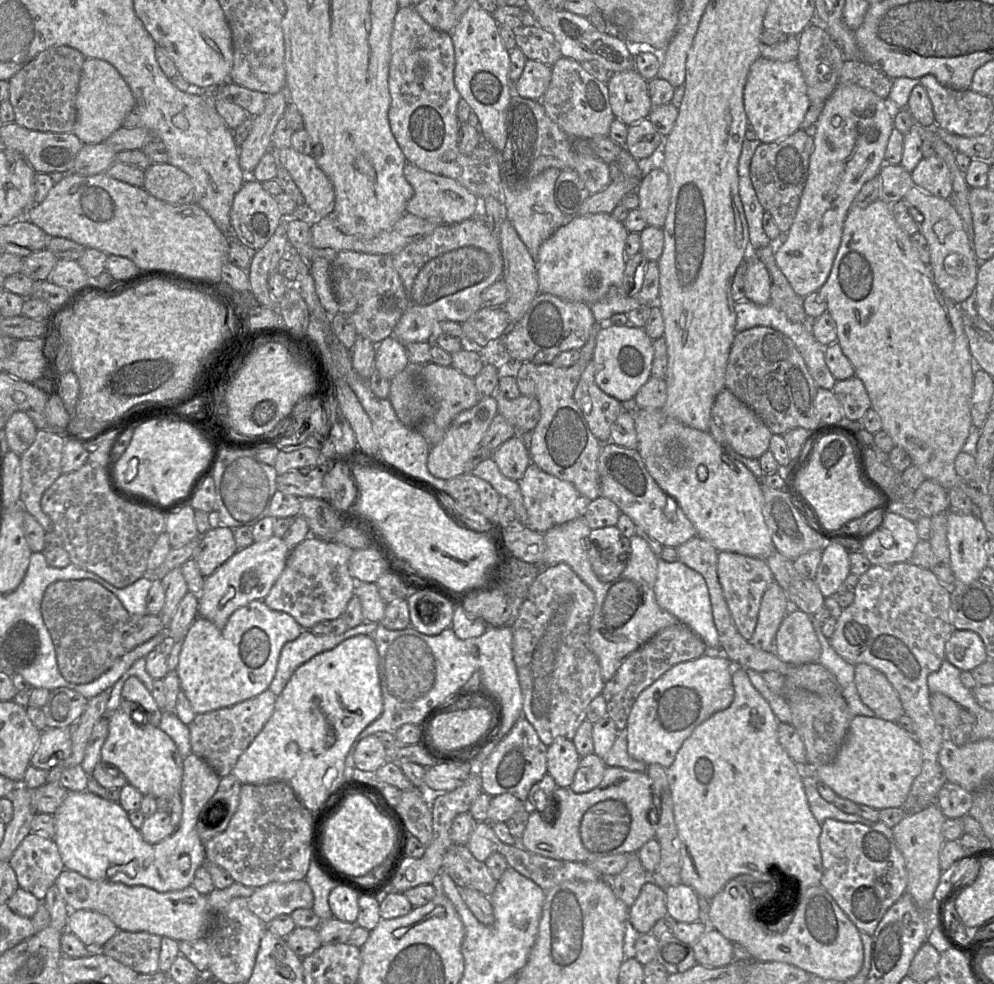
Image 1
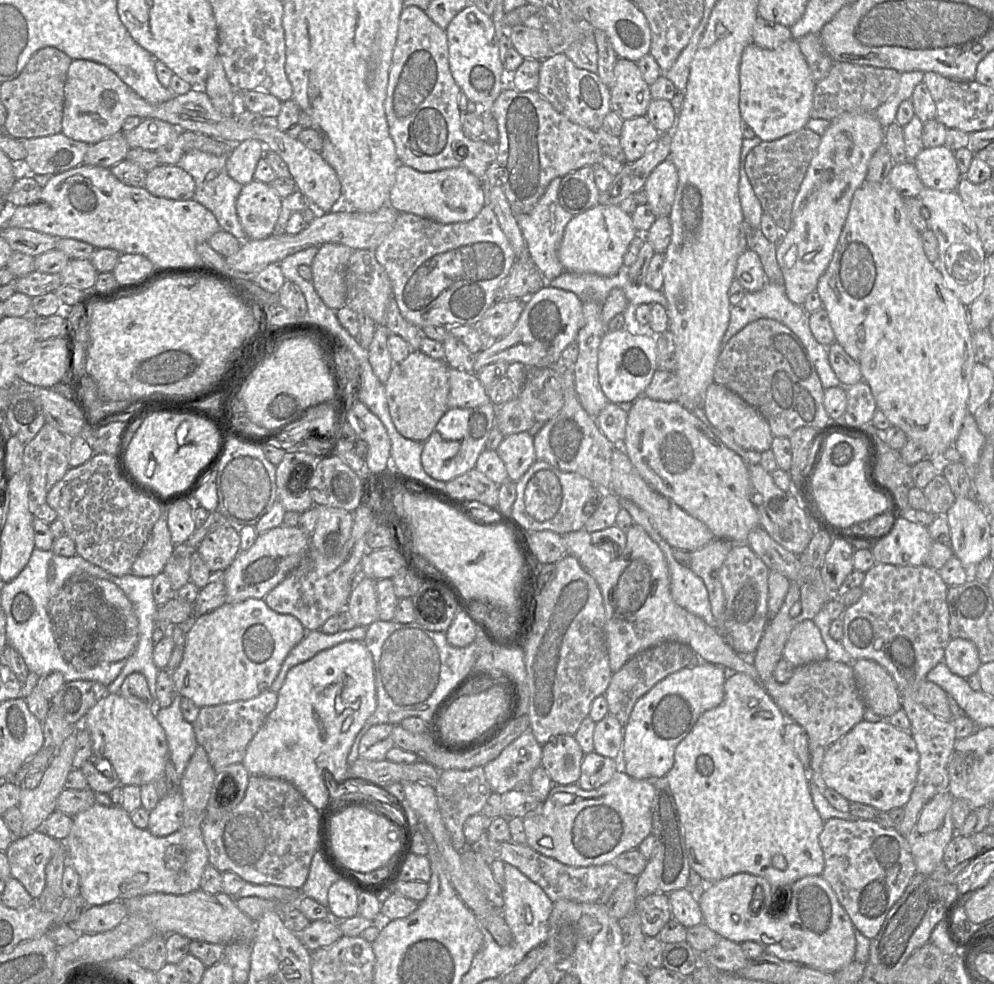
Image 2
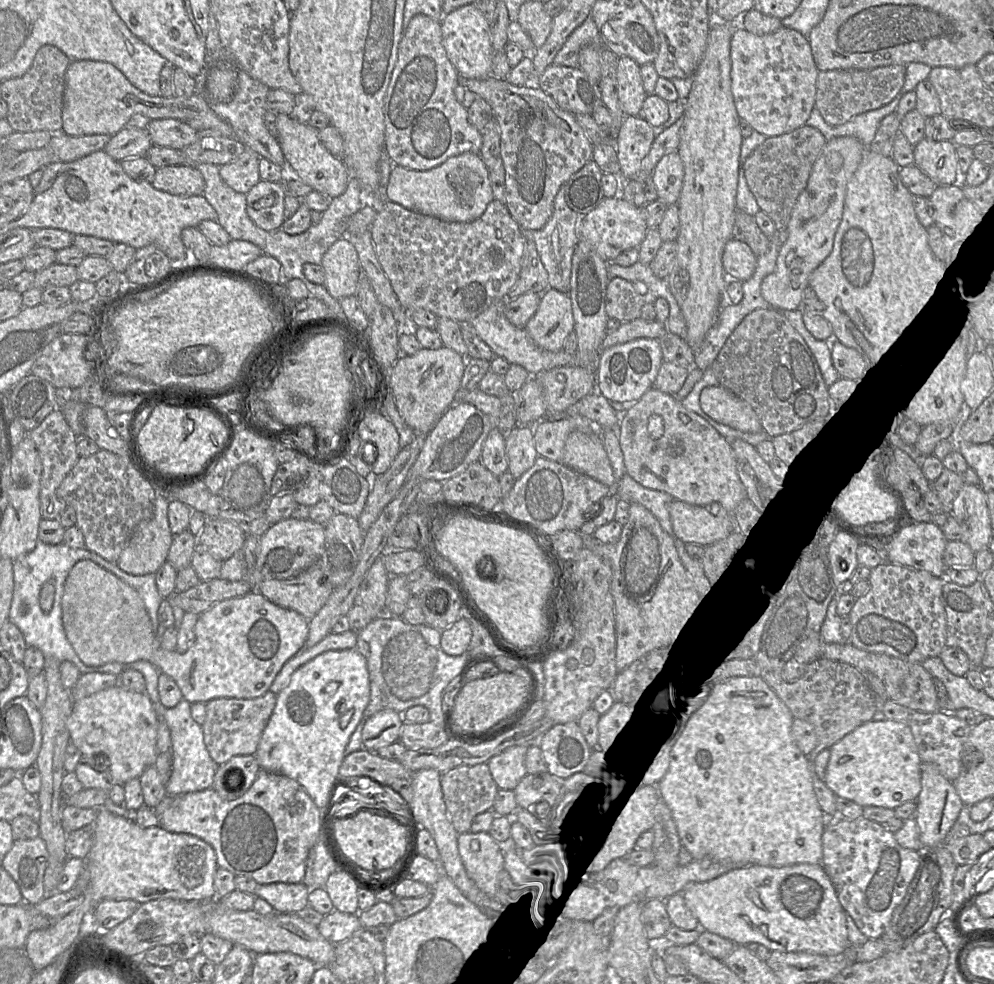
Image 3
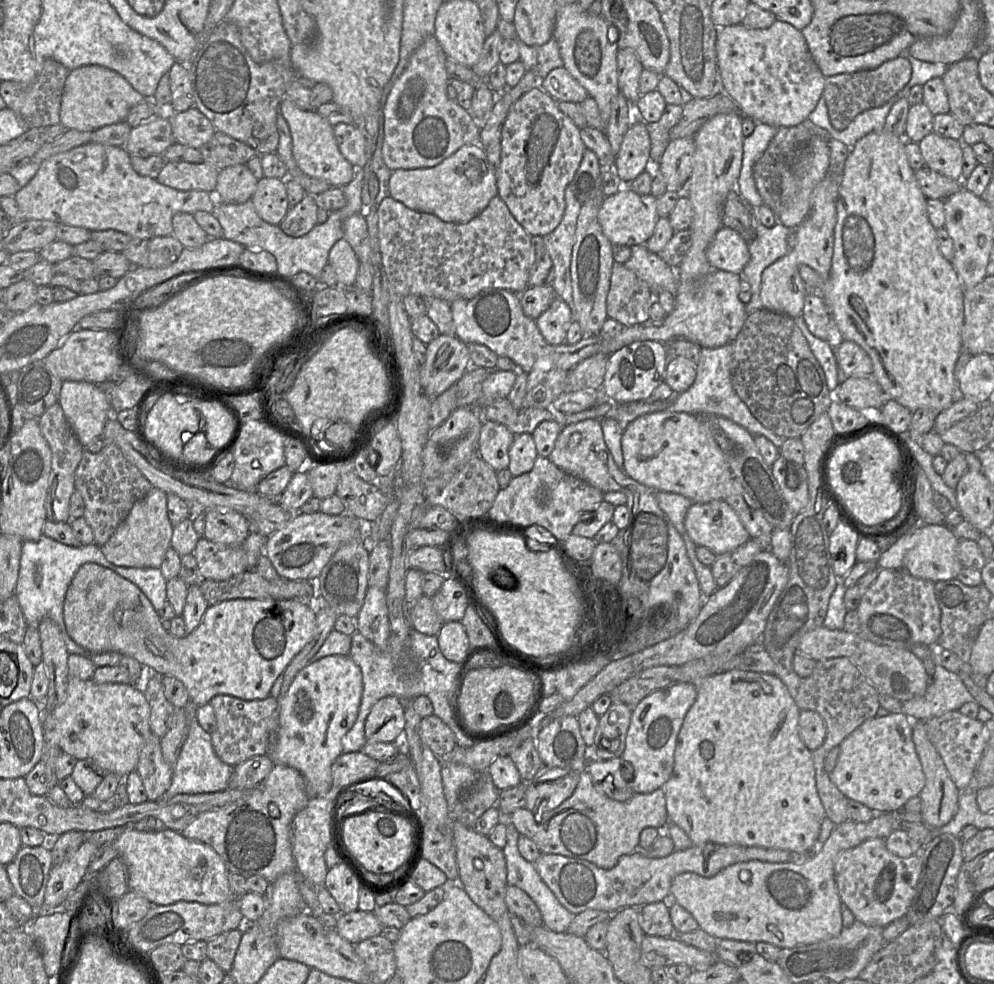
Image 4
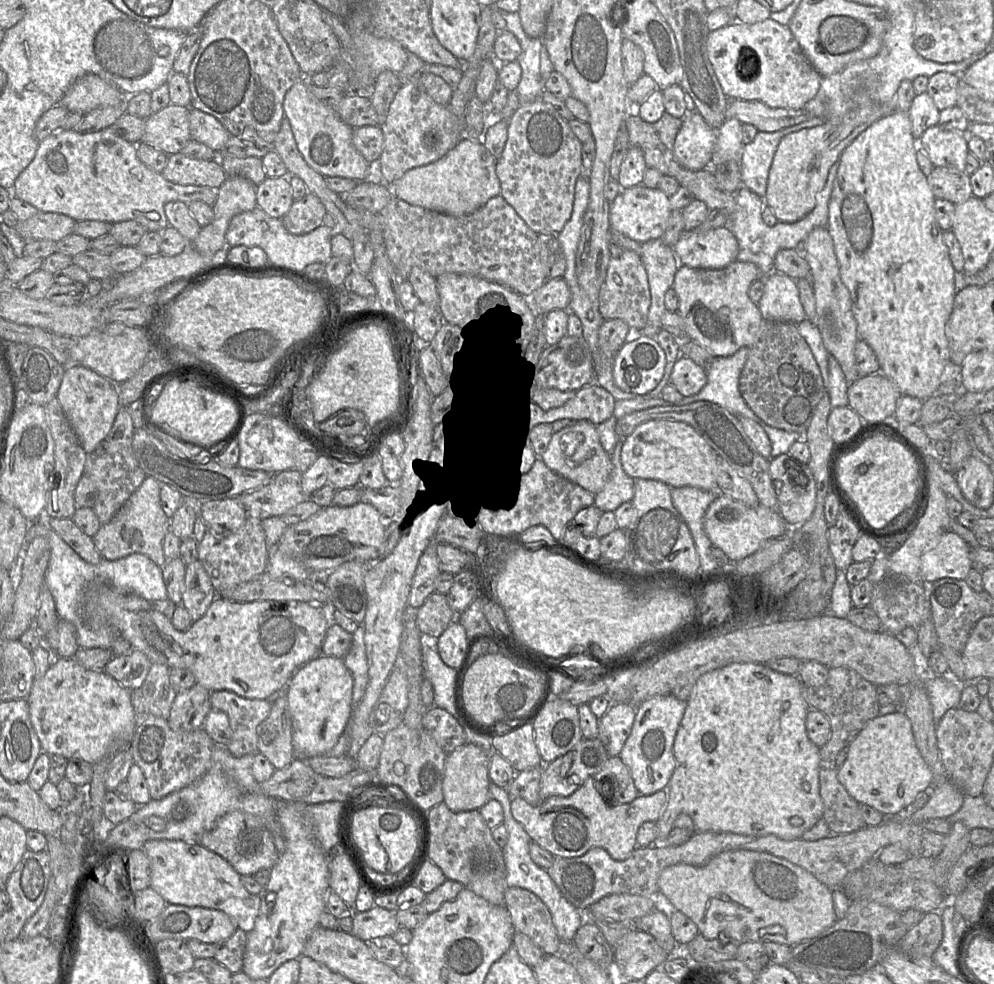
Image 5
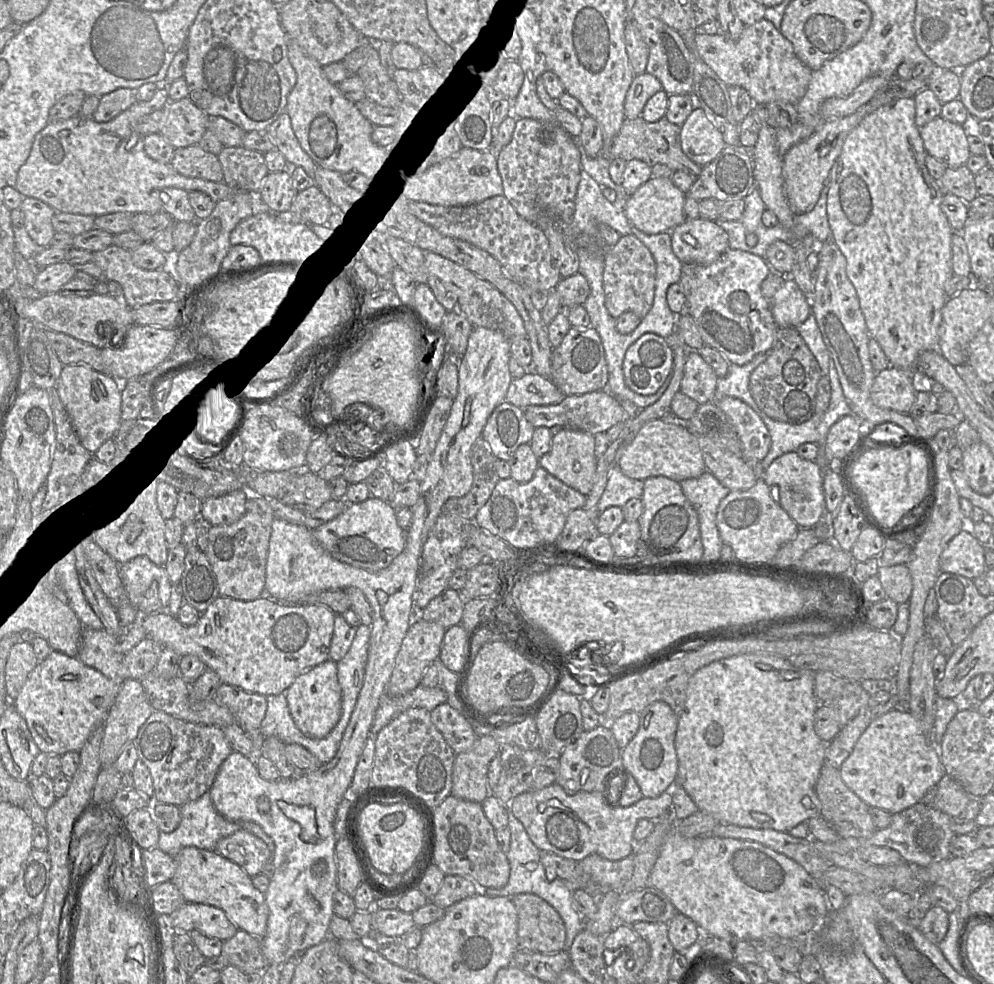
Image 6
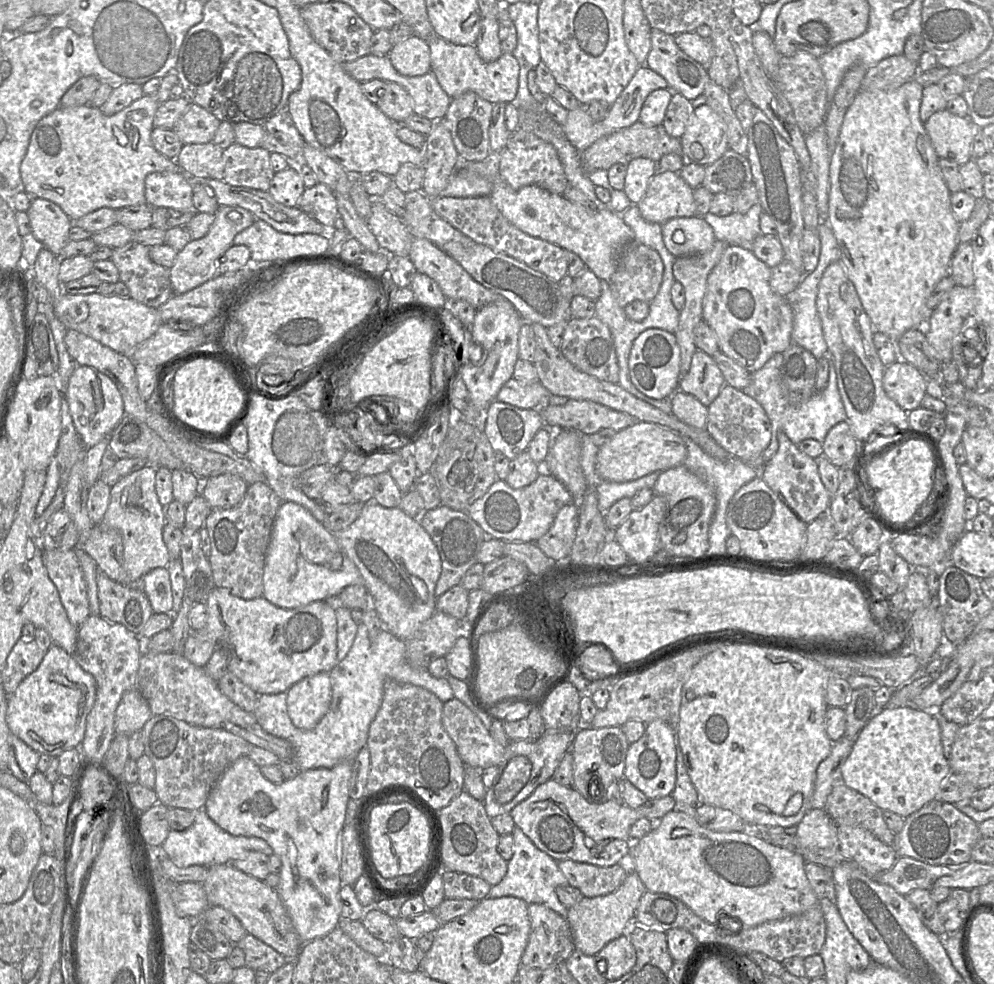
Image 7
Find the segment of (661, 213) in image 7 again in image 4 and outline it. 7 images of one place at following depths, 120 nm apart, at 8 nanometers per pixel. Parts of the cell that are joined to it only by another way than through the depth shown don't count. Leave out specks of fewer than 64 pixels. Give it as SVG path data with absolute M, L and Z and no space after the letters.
M625 184L617 193L603 199L598 212L602 232L613 246L632 247L645 244L653 235L656 223L660 218L656 202L657 198L653 195L639 195Z

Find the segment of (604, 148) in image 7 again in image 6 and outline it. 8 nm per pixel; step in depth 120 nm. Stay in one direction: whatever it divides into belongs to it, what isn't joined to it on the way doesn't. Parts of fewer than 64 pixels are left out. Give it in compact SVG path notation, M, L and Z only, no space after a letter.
M665 116L656 122L647 122L642 117L625 119L618 135L613 139L609 160L621 158L626 162L632 159L644 161L649 166L665 164L674 171L683 170L698 177L702 167L693 162L683 152L680 141L681 125L670 122Z

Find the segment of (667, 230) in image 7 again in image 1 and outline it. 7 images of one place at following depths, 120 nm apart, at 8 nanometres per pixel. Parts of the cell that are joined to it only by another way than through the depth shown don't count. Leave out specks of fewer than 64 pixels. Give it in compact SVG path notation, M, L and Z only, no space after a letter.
M749 256L745 261L746 272L744 276L745 300L757 305L770 303L770 277L764 263L758 258Z

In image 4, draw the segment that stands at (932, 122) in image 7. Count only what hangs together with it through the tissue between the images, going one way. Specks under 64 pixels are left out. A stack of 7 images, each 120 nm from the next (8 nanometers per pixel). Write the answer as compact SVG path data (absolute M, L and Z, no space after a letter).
M935 132L926 135L919 147L926 167L953 180L962 180L963 142Z

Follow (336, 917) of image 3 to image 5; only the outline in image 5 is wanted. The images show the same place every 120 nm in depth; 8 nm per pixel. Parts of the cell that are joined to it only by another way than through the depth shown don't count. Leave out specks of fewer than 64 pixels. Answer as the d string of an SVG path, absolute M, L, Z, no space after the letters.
M374 905L367 911L353 913L352 934L363 941L392 936L399 928L395 911Z

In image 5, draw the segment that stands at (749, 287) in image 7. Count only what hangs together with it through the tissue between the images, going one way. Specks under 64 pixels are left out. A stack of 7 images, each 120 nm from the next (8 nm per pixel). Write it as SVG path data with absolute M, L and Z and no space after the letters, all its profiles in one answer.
M735 260L721 269L680 265L672 288L679 299L678 314L685 323L686 336L705 347L714 357L726 357L742 347L750 347L763 317L757 304L748 296L750 285L762 276L752 262Z

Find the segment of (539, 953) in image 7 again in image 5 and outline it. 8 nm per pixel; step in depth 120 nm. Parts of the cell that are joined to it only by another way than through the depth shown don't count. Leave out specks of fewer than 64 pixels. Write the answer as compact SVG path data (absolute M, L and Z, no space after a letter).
M506 888L505 906L516 933L527 935L545 955L558 955L560 939L547 906L533 892Z

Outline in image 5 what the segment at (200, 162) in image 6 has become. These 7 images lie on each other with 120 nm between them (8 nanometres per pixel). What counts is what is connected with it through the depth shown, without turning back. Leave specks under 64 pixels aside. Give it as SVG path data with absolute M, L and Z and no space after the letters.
M180 152L168 156L167 164L160 174L174 184L211 188L219 188L227 178L218 158L198 160Z

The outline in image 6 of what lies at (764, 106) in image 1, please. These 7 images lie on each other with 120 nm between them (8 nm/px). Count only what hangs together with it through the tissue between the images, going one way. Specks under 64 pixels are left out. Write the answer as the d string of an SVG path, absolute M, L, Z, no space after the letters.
M765 18L751 26L745 26L736 41L722 33L709 35L699 30L695 43L699 56L715 74L727 86L744 88L755 105L775 101L787 101L796 105L807 92L813 71L796 56L792 43Z

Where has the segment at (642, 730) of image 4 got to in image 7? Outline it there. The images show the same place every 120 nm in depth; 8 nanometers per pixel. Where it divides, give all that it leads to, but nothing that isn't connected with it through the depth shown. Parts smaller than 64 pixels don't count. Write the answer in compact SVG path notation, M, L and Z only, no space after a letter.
M662 720L646 724L643 736L629 745L626 753L624 776L648 799L672 795L676 785L676 730Z

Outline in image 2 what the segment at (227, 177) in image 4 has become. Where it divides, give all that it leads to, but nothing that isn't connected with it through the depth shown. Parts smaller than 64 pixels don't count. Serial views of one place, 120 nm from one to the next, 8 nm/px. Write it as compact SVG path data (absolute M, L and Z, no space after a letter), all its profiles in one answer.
M255 139L233 144L233 149L226 160L228 175L242 186L250 183L254 180L257 163L265 151L264 145Z

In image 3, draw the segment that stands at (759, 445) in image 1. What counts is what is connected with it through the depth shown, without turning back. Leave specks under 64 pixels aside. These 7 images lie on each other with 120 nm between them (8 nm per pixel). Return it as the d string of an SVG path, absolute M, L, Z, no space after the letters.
M721 385L705 388L700 395L700 406L708 416L721 424L747 433L763 431L753 408Z

